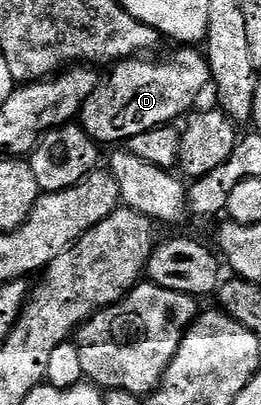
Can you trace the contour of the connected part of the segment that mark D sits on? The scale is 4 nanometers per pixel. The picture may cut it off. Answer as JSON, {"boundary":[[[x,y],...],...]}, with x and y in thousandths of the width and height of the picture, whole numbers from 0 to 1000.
{"boundary":[[[686,114],[667,121],[674,128],[659,133],[655,148],[563,148],[579,143],[506,143],[494,148],[460,148],[452,158],[437,160],[421,170],[425,178],[414,188],[398,185],[383,195],[375,212],[356,222],[356,232],[341,232],[341,242],[318,254],[318,267],[303,274],[295,289],[295,304],[307,316],[326,321],[326,331],[341,331],[341,341],[356,341],[364,353],[383,360],[406,360],[406,356],[441,356],[425,360],[467,358],[494,341],[510,341],[510,331],[556,331],[556,321],[586,321],[590,316],[621,316],[628,311],[651,309],[670,301],[670,294],[690,286],[690,291],[713,289],[720,279],[751,264],[747,257],[762,247],[762,235],[778,225],[797,225],[801,210],[808,207],[808,165],[793,151],[789,136],[759,116],[747,114]]]}

